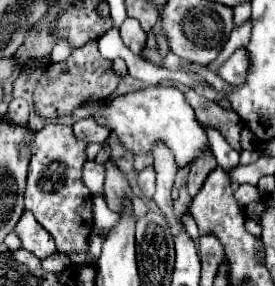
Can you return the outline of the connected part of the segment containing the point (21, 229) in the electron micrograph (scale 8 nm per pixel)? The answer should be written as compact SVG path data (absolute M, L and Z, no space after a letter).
M26 211L18 225L16 225L16 235L22 241L22 247L30 253L34 253L36 257L50 257L52 253L56 253L56 245L52 241L52 237L48 237L48 231L44 231L40 227L40 223L34 219L34 215L30 211Z

